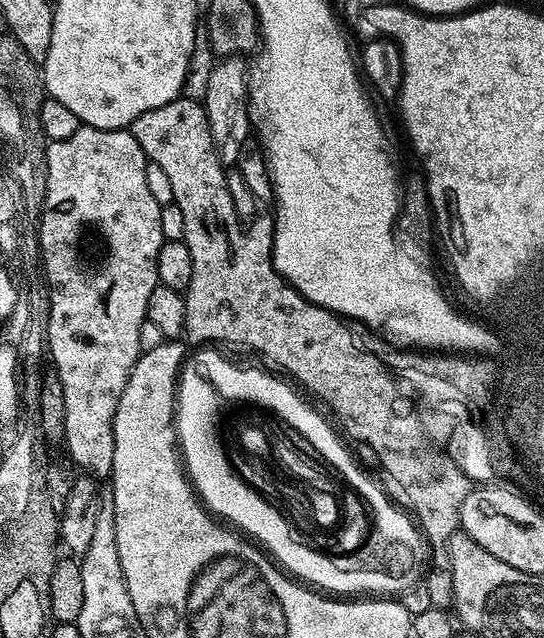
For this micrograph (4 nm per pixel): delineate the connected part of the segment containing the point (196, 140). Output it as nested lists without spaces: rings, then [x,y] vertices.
[[[184,98],[172,100],[167,102],[167,106],[139,114],[131,131],[135,142],[139,142],[145,152],[146,161],[163,166],[171,182],[173,203],[183,210],[184,241],[187,250],[191,250],[191,282],[183,293],[187,306],[184,339],[205,340],[209,336],[221,336],[224,340],[241,340],[242,343],[261,348],[275,362],[285,364],[297,376],[301,376],[311,390],[316,390],[321,397],[329,400],[333,409],[351,426],[353,433],[365,440],[373,440],[373,448],[387,465],[391,478],[395,478],[403,485],[403,490],[407,490],[407,498],[411,498],[415,506],[412,515],[421,523],[426,538],[435,547],[444,549],[451,534],[459,530],[461,507],[471,490],[468,474],[448,454],[429,444],[423,426],[421,430],[421,424],[409,405],[410,397],[401,396],[397,389],[398,381],[391,375],[382,357],[361,351],[352,341],[349,324],[344,319],[338,318],[328,308],[311,303],[277,272],[273,264],[274,217],[261,216],[249,233],[241,232],[237,208],[233,205],[233,196],[225,181],[226,169],[213,151],[211,126],[207,122],[204,103]]]

